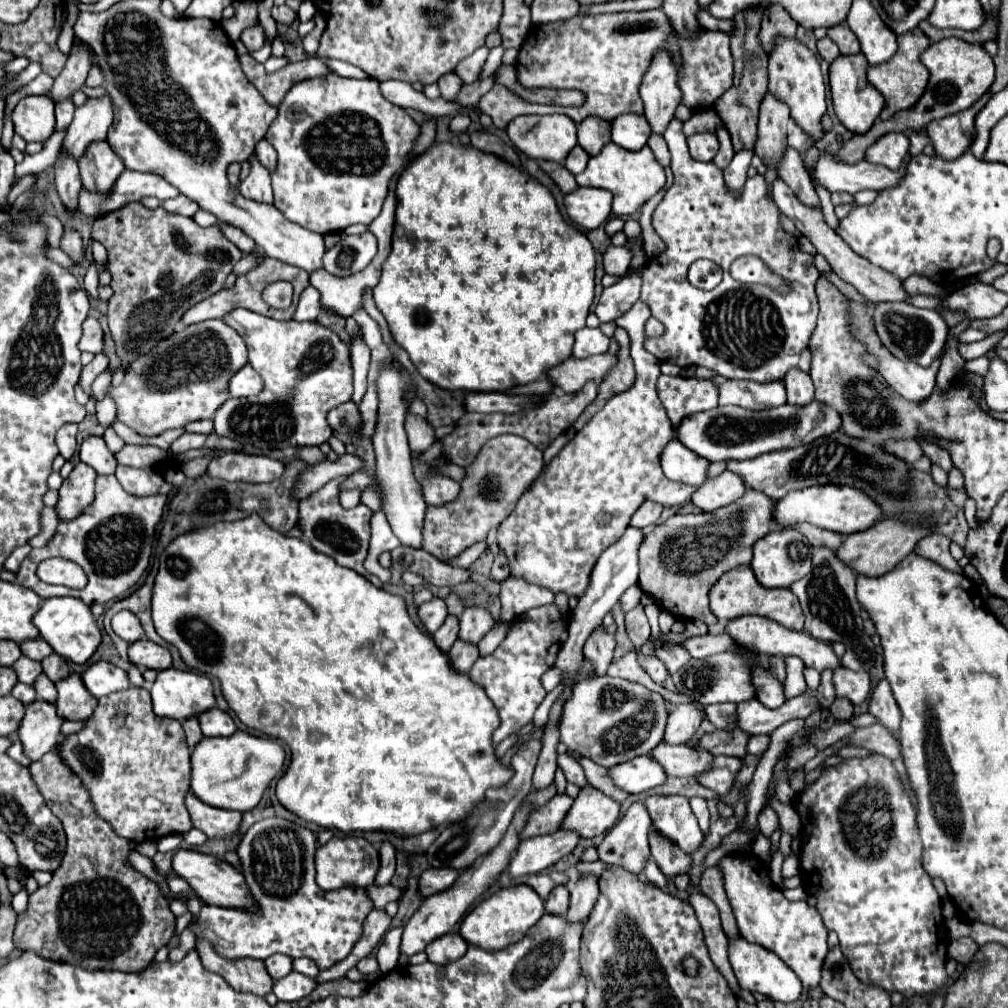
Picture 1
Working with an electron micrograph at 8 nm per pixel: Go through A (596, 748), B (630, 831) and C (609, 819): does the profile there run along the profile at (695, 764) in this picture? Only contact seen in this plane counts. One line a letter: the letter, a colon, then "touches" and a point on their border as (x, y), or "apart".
A: touches (654, 747)
B: apart
C: apart

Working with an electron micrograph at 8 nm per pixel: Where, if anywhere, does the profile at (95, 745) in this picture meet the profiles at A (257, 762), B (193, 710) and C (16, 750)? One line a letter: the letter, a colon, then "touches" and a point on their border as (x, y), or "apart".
A: touches (190, 769)
B: touches (157, 714)
C: apart

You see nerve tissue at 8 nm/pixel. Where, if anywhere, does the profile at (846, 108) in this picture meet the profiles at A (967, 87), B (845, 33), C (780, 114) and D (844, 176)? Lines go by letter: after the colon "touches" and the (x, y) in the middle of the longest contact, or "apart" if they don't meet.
A: touches (868, 129)
B: touches (849, 54)
C: apart
D: apart

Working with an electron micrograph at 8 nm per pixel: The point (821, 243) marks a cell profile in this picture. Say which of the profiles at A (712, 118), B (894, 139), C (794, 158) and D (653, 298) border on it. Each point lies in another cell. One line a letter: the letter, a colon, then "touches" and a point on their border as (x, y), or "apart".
A: apart
B: apart
C: touches (795, 194)
D: touches (775, 205)

